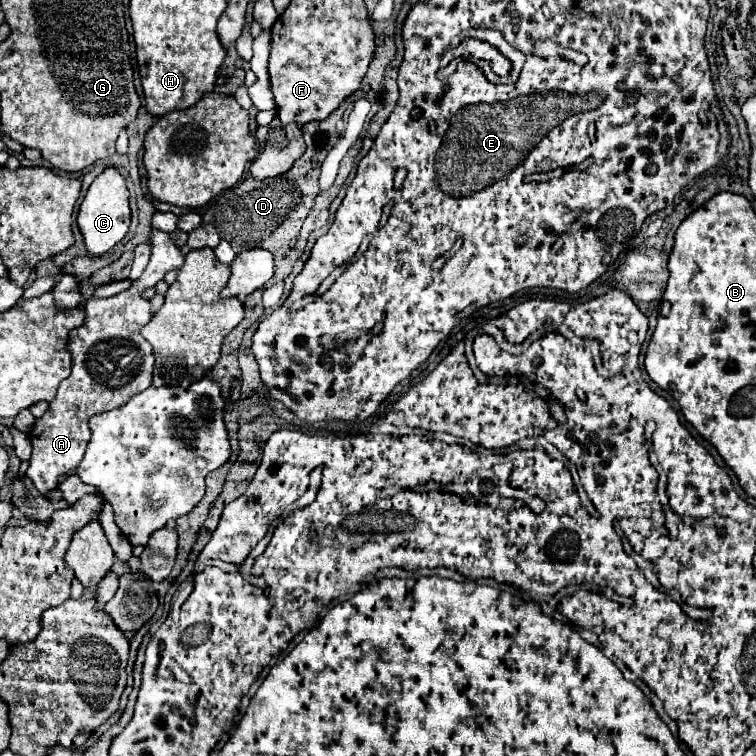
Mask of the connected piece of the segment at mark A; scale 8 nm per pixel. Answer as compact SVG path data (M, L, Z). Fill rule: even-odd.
M151 230L149 234L151 258L139 280L121 296L103 298L103 300L87 300L85 304L85 322L81 328L69 332L67 350L73 358L71 376L63 382L63 388L57 390L53 402L49 402L47 414L43 414L33 428L29 430L29 438L33 444L33 454L29 460L27 476L33 480L35 488L45 494L57 488L63 476L75 472L79 462L83 460L85 446L89 442L89 418L127 404L133 396L147 390L151 386L151 370L153 370L153 348L141 336L141 328L151 320L151 304L147 300L139 300L139 292L149 286L155 286L171 268L181 268L183 254L171 240L167 232Z

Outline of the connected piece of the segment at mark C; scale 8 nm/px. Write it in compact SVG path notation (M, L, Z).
M105 168L89 186L87 196L81 202L79 214L77 214L77 224L89 254L101 256L109 248L113 248L117 242L121 242L129 230L129 222L131 222L131 210L129 210L129 192L127 192L125 180L115 168Z

